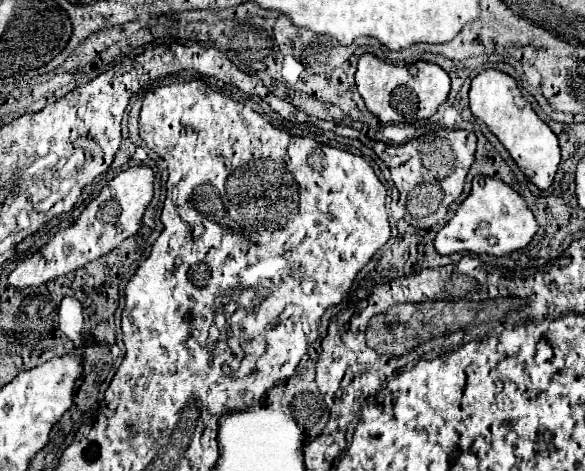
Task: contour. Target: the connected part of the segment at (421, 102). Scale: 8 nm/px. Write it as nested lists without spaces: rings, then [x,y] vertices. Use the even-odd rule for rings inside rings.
[[[362,54],[358,58],[356,70],[356,86],[360,96],[364,98],[366,108],[382,122],[416,122],[430,118],[440,104],[446,102],[450,92],[448,74],[432,62],[418,60],[408,66],[394,66],[382,62],[374,54]]]

